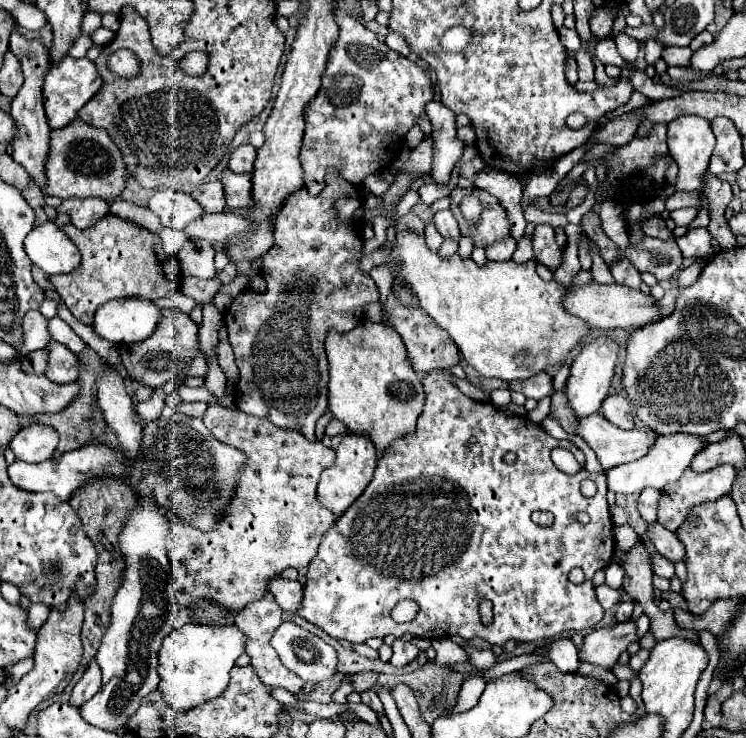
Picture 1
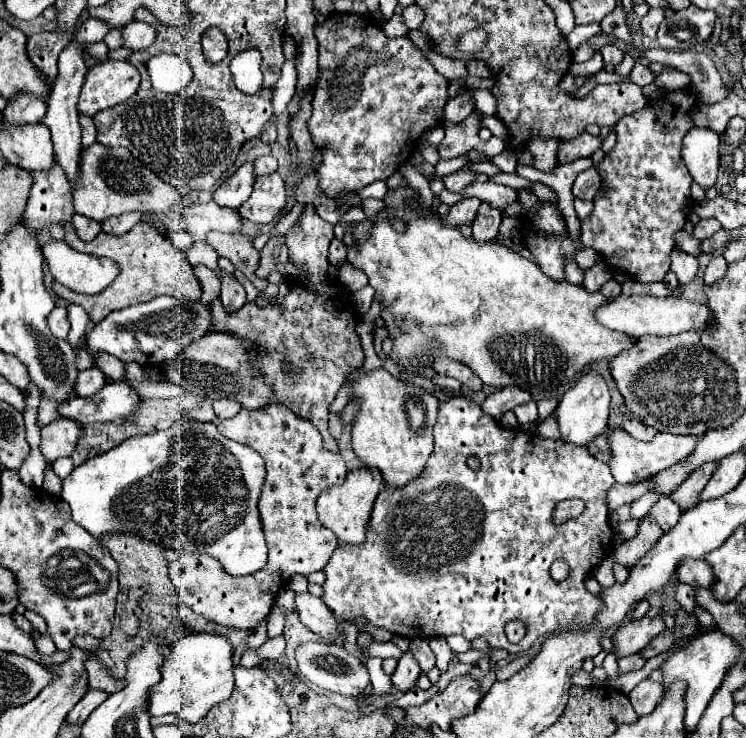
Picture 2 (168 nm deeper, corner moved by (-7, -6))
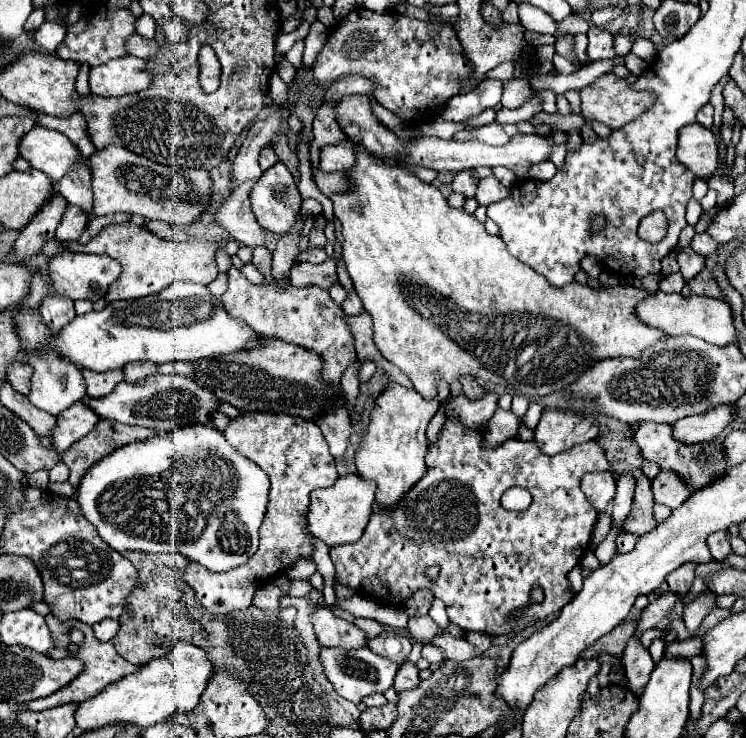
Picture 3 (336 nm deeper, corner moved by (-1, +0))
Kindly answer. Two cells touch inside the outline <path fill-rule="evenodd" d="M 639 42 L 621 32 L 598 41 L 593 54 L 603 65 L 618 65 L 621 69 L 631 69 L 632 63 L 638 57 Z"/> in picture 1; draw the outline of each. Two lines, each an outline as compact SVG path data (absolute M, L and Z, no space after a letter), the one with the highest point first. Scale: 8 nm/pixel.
M621 32L619 35L613 36L613 41L616 43L618 52L621 53L622 58L630 64L636 61L639 52L639 40Z
M613 36L598 41L595 45L593 54L603 65L618 65L621 69L633 68L633 65L622 58L621 53L618 52L616 43L613 41Z

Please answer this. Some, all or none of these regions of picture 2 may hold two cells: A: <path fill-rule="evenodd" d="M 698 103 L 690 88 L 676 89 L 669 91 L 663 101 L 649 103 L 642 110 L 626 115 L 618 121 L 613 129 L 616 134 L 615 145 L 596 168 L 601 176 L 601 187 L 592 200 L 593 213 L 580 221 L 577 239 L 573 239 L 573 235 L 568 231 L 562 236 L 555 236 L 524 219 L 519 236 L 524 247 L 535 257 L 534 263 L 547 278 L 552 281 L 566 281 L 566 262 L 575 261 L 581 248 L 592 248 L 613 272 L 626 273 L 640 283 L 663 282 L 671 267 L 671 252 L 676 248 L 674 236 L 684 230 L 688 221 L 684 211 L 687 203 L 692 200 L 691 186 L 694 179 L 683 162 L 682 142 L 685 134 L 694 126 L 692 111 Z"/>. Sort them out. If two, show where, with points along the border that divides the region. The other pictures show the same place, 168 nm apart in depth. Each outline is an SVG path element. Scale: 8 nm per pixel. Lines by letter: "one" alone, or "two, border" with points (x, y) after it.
A: one

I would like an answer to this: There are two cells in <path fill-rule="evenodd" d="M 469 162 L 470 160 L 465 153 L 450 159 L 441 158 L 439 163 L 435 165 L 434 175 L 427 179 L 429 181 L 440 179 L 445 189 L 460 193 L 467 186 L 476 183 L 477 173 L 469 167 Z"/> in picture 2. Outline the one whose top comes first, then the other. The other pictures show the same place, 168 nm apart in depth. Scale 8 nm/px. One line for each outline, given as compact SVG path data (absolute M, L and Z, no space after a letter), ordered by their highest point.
M464 153L463 155L458 155L458 157L450 158L450 159L440 159L439 163L435 165L435 173L433 176L428 177L429 181L433 179L441 179L441 177L445 177L445 175L449 175L461 169L461 167L465 167L470 162L468 156Z
M467 164L458 171L441 177L440 180L443 182L445 189L460 193L462 190L465 190L467 186L476 183L476 179L477 173Z

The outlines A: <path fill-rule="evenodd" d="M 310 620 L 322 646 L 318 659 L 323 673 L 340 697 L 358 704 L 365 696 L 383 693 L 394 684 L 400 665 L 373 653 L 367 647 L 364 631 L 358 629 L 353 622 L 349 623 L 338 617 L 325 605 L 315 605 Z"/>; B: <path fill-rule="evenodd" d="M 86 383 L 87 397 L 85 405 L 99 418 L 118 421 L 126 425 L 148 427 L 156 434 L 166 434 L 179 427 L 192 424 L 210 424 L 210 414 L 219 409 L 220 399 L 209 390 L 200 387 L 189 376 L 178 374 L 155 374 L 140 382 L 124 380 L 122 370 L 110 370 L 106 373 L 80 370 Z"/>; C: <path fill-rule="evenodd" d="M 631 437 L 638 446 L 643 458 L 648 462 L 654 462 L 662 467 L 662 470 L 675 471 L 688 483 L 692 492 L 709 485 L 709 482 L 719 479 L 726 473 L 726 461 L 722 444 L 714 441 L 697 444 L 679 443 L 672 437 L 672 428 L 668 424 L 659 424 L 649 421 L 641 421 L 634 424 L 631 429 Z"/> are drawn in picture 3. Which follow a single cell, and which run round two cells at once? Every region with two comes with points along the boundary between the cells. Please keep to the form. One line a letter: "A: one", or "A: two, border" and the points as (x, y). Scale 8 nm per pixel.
A: two, border (366, 645), (348, 649), (338, 646), (322, 647)
B: two, border (124, 380), (121, 380), (102, 397), (87, 397)
C: one

